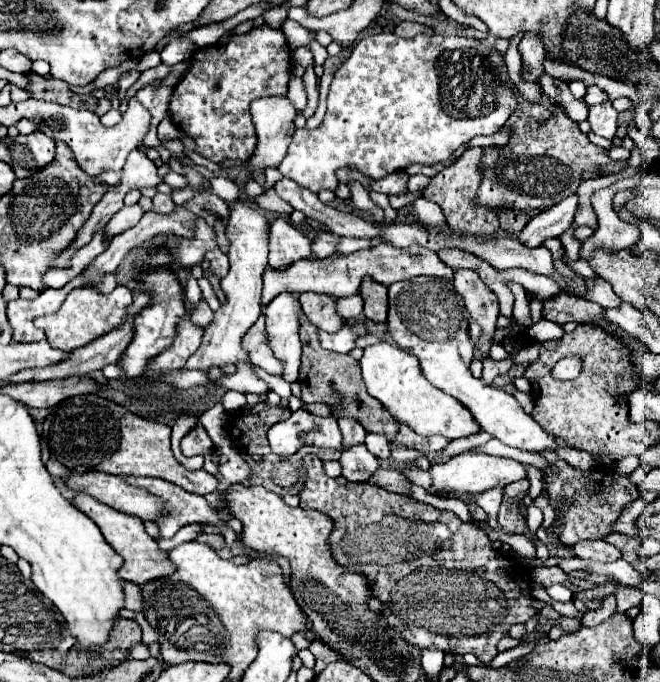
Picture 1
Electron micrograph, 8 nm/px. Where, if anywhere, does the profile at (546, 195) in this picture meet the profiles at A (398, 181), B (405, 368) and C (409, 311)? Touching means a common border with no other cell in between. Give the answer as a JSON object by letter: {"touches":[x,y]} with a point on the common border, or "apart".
{"A":"apart","B":"apart","C":"apart"}

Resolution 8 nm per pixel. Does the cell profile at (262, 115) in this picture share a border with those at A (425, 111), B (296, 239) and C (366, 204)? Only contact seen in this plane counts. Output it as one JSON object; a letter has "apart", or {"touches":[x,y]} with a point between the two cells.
{"A":{"touches":[287,149]},"B":"apart","C":"apart"}

